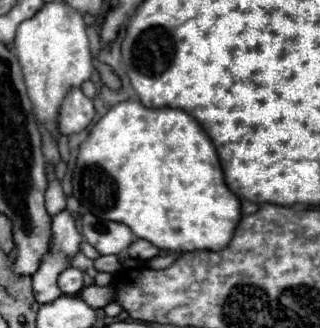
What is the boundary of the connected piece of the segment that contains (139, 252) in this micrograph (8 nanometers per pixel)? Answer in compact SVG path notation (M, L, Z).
M134 240L128 248L128 256L134 258L134 260L142 260L142 262L158 256L158 252L160 250L154 244L150 244L148 240Z

